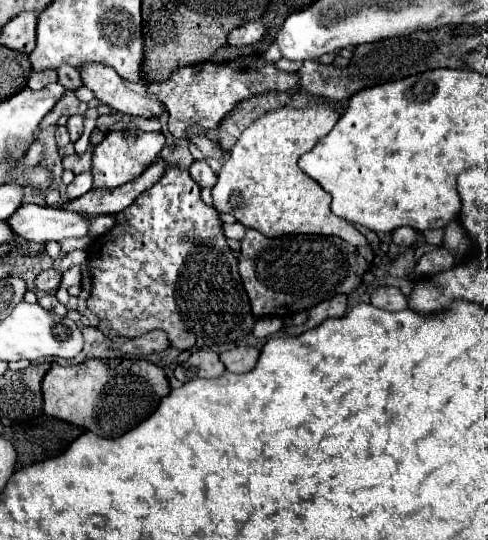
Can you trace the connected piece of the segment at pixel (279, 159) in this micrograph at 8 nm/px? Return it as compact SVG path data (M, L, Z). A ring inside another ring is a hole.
M319 103L319 105L311 105L311 107L303 107L303 109L281 107L281 109L269 111L263 117L259 117L257 121L253 121L241 133L241 137L237 139L235 147L229 151L229 155L217 175L217 185L213 187L215 209L219 213L233 215L241 225L257 229L257 231L265 233L267 237L277 237L277 235L285 235L285 233L309 233L309 235L313 233L313 235L337 235L355 247L367 245L367 239L349 221L335 217L331 213L329 193L325 189L321 189L321 185L317 185L317 181L309 179L297 165L297 159L303 153L311 151L315 147L315 143L333 129L333 125L339 121L339 117L341 117L341 113L331 103Z

